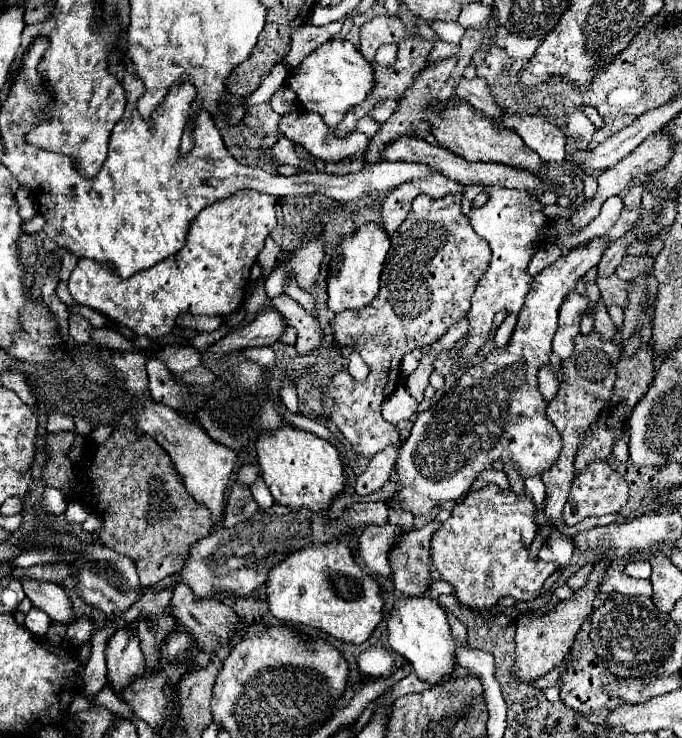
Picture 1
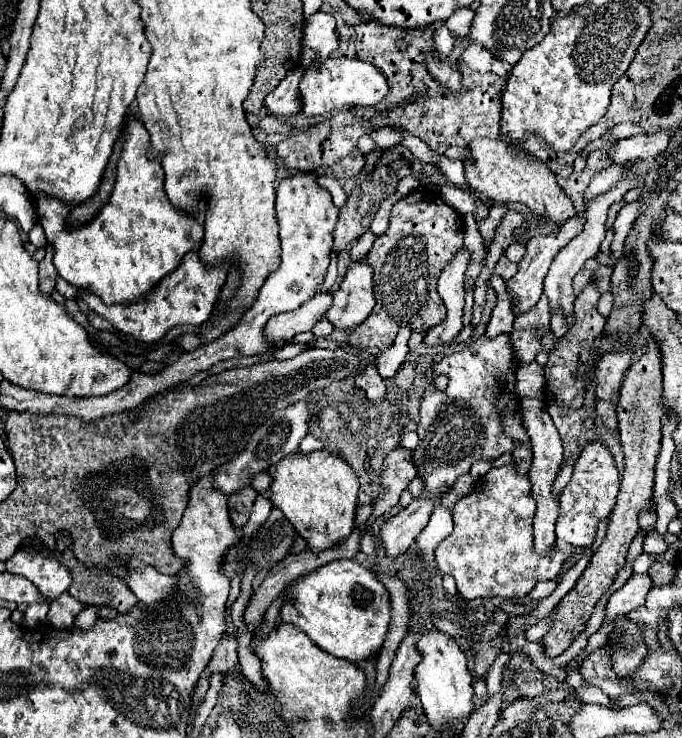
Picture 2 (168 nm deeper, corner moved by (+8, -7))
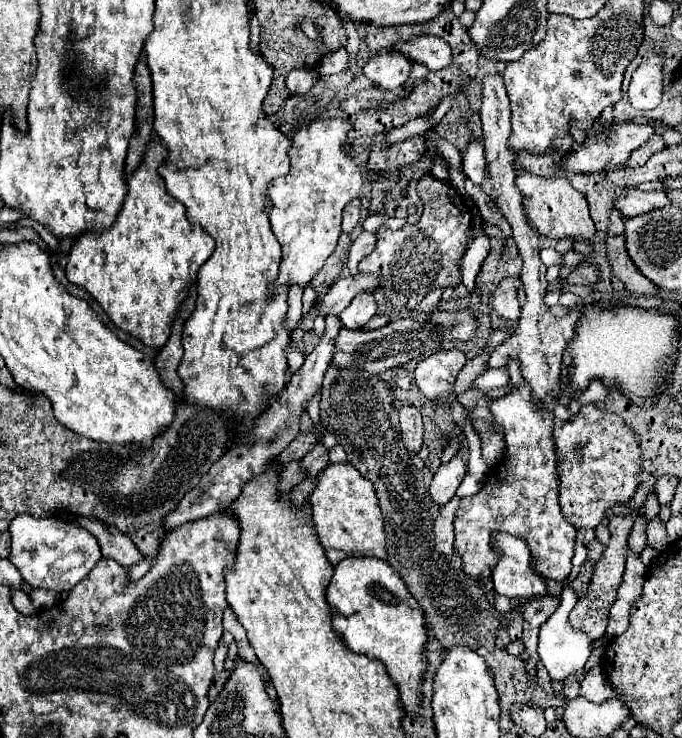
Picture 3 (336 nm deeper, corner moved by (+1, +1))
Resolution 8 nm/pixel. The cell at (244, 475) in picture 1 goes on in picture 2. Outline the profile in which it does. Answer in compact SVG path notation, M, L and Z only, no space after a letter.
M261 472L257 476L253 476L253 482L251 482L251 488L255 488L259 494L267 494L269 490L269 484L271 484L271 478L267 472Z

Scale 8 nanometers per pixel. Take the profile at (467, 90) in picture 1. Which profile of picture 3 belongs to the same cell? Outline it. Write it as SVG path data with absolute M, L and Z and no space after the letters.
M426 34L416 36L408 42L400 42L392 50L400 52L400 54L406 54L414 62L424 64L430 70L440 70L440 68L446 68L446 66L452 64L450 46L438 36L426 36Z

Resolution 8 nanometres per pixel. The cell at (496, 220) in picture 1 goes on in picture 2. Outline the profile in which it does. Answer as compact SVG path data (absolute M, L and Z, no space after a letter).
M503 254L503 256L499 258L499 262L495 264L491 276L501 276L505 282L509 282L509 278L513 278L515 272L517 272L517 264L509 262L509 258Z

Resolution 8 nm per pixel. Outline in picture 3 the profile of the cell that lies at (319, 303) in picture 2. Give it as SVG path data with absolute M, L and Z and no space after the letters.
M376 274L348 276L330 286L328 294L318 300L316 308L324 314L340 314L352 302L352 298L356 298L356 294L376 290L380 290L380 278L376 278Z

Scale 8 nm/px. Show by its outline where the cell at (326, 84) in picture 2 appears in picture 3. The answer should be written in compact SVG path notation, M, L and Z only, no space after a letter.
M400 52L378 54L364 66L364 74L384 90L396 90L402 86L412 70L412 60Z

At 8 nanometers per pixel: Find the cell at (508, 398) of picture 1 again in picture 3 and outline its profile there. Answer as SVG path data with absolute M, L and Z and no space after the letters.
M438 350L416 366L414 380L422 394L436 402L444 396L444 392L448 392L454 386L454 380L464 364L466 356L462 350Z

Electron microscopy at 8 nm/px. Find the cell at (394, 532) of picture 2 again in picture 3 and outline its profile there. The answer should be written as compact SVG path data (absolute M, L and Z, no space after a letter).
M454 456L450 462L440 464L430 484L430 496L434 498L434 502L438 506L448 502L448 498L456 494L456 488L460 486L464 476L466 476L466 460L462 456Z

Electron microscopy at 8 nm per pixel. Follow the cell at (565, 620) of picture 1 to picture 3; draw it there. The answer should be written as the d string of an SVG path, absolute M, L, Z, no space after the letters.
M628 514L628 516L612 516L610 518L610 542L604 550L604 556L600 558L600 562L594 568L594 576L590 582L590 590L586 592L584 598L580 598L574 606L574 610L570 612L570 622L576 630L586 632L592 640L598 640L604 636L606 632L606 622L608 622L608 612L616 600L616 592L618 586L622 584L622 574L624 574L624 562L626 562L626 552L628 552L628 536L632 530L636 516Z

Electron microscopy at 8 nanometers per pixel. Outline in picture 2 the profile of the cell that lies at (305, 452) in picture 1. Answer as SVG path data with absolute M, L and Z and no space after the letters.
M327 450L297 452L285 456L267 472L273 480L269 488L269 500L273 508L279 508L285 514L299 536L309 542L311 550L319 552L331 548L353 530L359 482L343 458Z

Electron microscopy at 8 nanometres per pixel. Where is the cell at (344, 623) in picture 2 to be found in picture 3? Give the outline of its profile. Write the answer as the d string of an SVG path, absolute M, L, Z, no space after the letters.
M346 558L334 568L332 582L326 592L326 600L332 608L332 626L334 630L344 638L346 646L354 652L366 654L368 658L378 658L388 668L390 678L396 682L402 704L412 716L418 716L420 702L422 702L422 682L428 668L426 658L426 644L428 644L428 628L424 622L424 612L414 600L414 596L408 592L406 582L400 578L400 574L388 564L378 558Z

